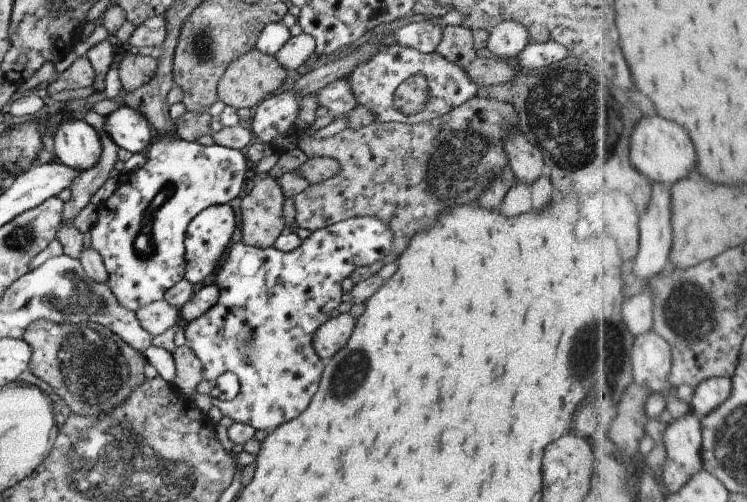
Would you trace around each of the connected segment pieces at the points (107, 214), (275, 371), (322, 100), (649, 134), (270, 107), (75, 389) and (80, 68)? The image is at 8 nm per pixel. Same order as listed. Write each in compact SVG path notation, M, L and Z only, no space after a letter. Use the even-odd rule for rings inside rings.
M157 132L153 133L154 136L152 141L148 144L145 152L143 152L145 157L144 164L135 171L121 176L119 186L113 194L96 206L97 219L88 230L91 241L90 246L93 250L96 250L100 254L105 270L107 271L108 281L106 284L108 285L111 294L113 294L121 306L124 306L130 311L134 311L136 308L145 306L150 302L160 301L163 299L165 291L170 286L173 286L173 284L175 284L178 280L184 278L184 238L186 226L189 222L191 222L191 219L194 216L197 216L201 210L207 208L209 205L223 204L229 202L229 200L233 200L233 198L239 194L243 180L246 179L245 172L247 172L247 164L249 163L248 159L245 158L245 154L242 154L237 149L222 147L221 145L216 145L215 143L210 146L200 145L196 141L184 141L171 133L168 135L159 135Z
M367 216L349 217L314 230L289 252L281 252L273 245L260 249L242 241L233 243L223 264L213 272L213 284L218 288L214 305L199 318L181 323L184 344L199 359L203 379L215 379L223 372L231 372L238 378L239 389L234 398L223 401L211 398L212 406L234 423L245 423L255 431L271 432L301 414L317 390L325 363L312 349L313 333L341 302L341 280L348 277L355 267L381 262L388 254L391 243L389 227L379 219Z
M341 79L321 87L315 96L317 106L325 108L334 117L345 115L356 106L355 97L350 93L348 84Z
M649 116L643 118L643 122L635 128L631 142L631 162L634 168L639 168L641 174L649 176L653 182L657 180L663 184L679 182L681 178L689 178L691 172L697 168L697 152L695 144L689 136L689 132L679 126L677 122L671 122L661 116ZM639 152L639 156L637 156Z
M292 89L267 96L256 106L251 118L250 132L253 132L262 144L268 144L280 155L283 150L273 143L273 140L279 136L287 136L285 132L297 116L297 104L300 99L301 97L297 97Z
M35 319L25 327L21 339L30 348L29 372L49 384L61 403L67 404L76 415L97 414L113 408L145 380L142 353L97 323L74 325Z
M85 55L78 56L71 62L59 78L49 83L49 92L59 92L60 90L73 90L75 88L87 88L94 83L94 70Z

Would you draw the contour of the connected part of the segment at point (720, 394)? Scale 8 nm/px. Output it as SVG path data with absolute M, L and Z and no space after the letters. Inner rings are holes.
M713 377L704 380L693 390L692 412L700 419L704 419L729 398L731 391L731 377Z

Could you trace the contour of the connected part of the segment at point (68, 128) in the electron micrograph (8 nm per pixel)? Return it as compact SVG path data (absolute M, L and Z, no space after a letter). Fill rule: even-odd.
M64 115L55 127L52 139L56 160L80 172L91 168L102 152L96 130L78 116Z

